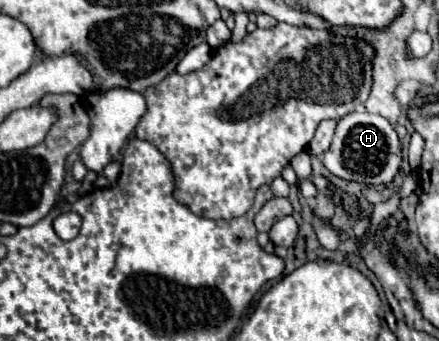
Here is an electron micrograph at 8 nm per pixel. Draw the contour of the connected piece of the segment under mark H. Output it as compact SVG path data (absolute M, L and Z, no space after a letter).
M358 113L346 115L338 121L336 135L330 149L322 155L326 169L346 181L358 181L364 185L390 185L402 167L400 139L394 127L380 115Z

